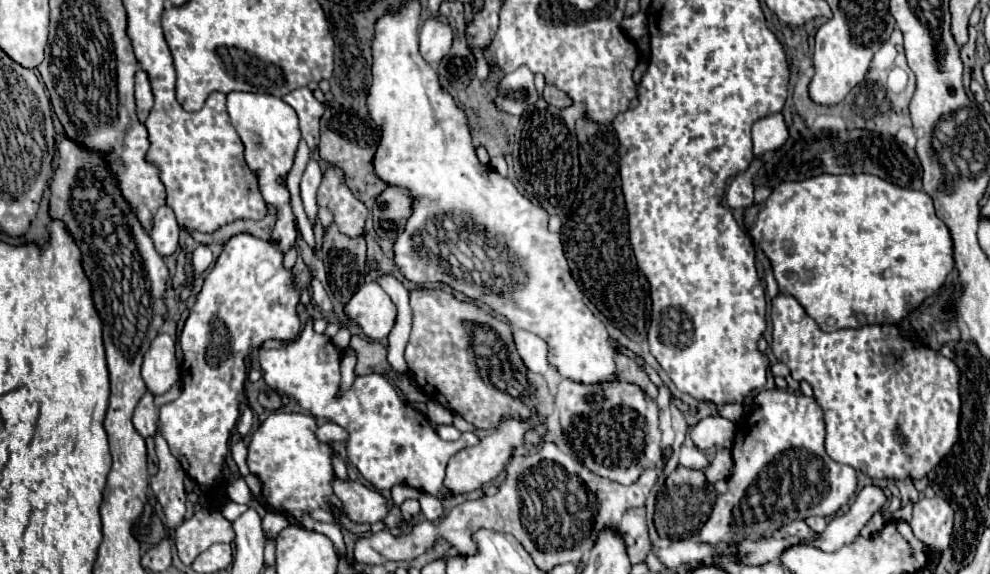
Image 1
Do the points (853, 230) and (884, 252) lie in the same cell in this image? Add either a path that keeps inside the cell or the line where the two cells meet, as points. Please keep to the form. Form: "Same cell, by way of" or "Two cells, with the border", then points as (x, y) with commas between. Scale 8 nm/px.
Same cell, by way of (857, 240)

